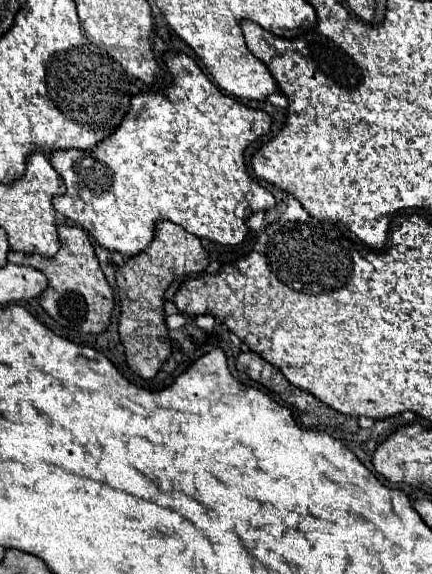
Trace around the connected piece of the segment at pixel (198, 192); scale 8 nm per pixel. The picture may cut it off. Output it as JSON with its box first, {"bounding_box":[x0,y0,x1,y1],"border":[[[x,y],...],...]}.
{"bounding_box":[50,52,276,258],"border":[[[170,52],[166,56],[166,64],[168,64],[168,70],[174,78],[174,84],[166,90],[166,92],[140,92],[136,96],[132,96],[132,106],[130,106],[130,112],[128,112],[128,118],[124,118],[124,122],[116,128],[116,134],[112,134],[112,138],[106,138],[104,142],[100,142],[100,146],[94,146],[92,150],[62,150],[62,152],[56,152],[56,154],[50,154],[50,162],[54,166],[54,170],[64,178],[66,182],[66,194],[64,196],[56,196],[52,200],[54,208],[64,216],[68,218],[70,222],[74,222],[76,226],[80,228],[86,228],[86,232],[106,250],[110,252],[120,252],[124,258],[132,258],[132,256],[138,256],[142,254],[148,244],[154,240],[154,234],[156,234],[156,224],[162,222],[162,220],[168,220],[168,222],[174,222],[174,224],[180,224],[184,230],[192,232],[194,236],[198,238],[206,238],[210,242],[216,242],[216,244],[222,244],[222,246],[236,246],[240,244],[246,234],[248,234],[248,216],[252,216],[254,212],[260,212],[260,210],[270,210],[276,206],[276,198],[272,196],[272,192],[268,192],[266,188],[262,188],[250,174],[248,174],[248,168],[246,168],[246,162],[244,162],[244,152],[248,148],[248,144],[256,142],[258,138],[266,136],[272,128],[272,118],[264,112],[264,110],[254,110],[254,108],[248,108],[244,106],[242,102],[238,102],[236,98],[232,96],[226,96],[216,84],[212,84],[208,80],[208,76],[198,68],[198,64],[188,58],[186,54],[176,54],[176,52]]]}

